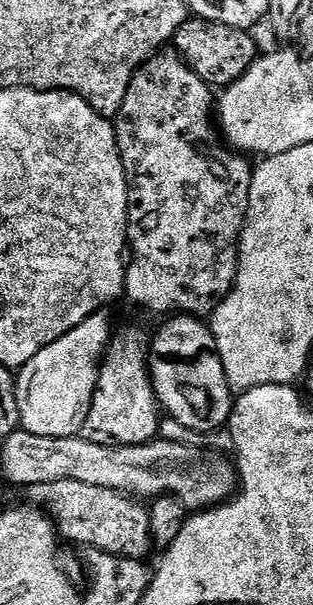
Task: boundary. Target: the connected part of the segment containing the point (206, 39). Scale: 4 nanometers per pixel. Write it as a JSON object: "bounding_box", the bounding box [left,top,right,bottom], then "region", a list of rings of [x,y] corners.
{"bounding_box":[172,17,260,89],"region":[[[192,17],[174,34],[172,47],[204,82],[214,89],[225,89],[245,73],[260,54],[250,31],[241,31],[207,19]]]}

